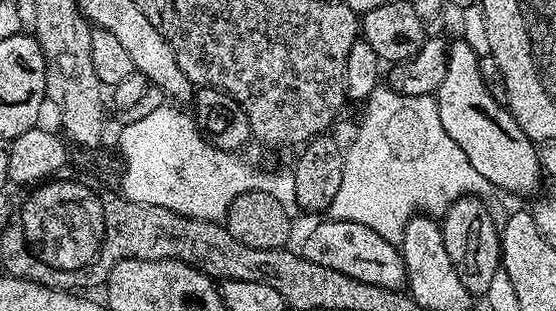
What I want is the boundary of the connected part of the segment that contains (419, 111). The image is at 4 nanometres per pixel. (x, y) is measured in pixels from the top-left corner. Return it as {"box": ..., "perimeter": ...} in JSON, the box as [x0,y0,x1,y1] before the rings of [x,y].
{"box":[327,88,491,244],"perimeter":[[[378,88],[369,98],[364,110],[365,119],[362,120],[361,127],[358,128],[357,135],[353,138],[353,143],[347,146],[345,150],[343,180],[339,180],[339,192],[335,192],[335,200],[331,200],[327,211],[330,219],[347,220],[351,224],[363,224],[363,228],[371,228],[375,232],[379,232],[379,236],[383,236],[383,240],[397,244],[401,241],[406,224],[418,212],[425,216],[444,216],[460,198],[485,196],[485,193],[490,193],[491,187],[489,182],[483,180],[483,176],[479,176],[479,172],[475,172],[475,168],[471,168],[471,164],[467,160],[467,152],[463,152],[463,148],[459,148],[459,144],[455,144],[455,140],[451,140],[451,136],[447,136],[447,128],[443,128],[443,120],[439,120],[439,108],[437,107],[437,99],[434,95],[403,96],[399,92],[388,88]]]}

